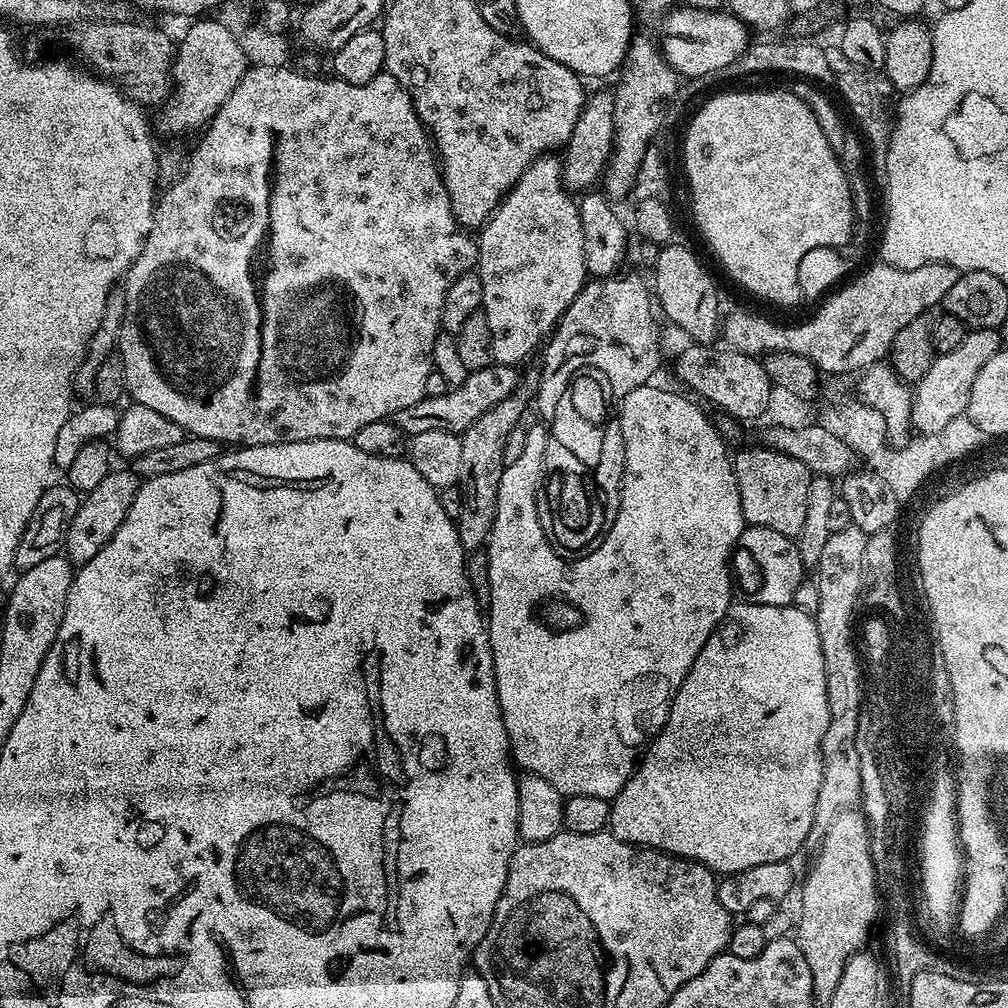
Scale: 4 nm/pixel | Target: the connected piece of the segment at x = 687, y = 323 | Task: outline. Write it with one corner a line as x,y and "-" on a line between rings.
669,242
661,247
654,269
654,296
658,301
659,311
662,316
664,311
664,316
670,323
677,324
686,335
692,336
688,338
702,344
712,344
722,328
720,292
716,289
711,274
704,269
703,262
686,245
676,243

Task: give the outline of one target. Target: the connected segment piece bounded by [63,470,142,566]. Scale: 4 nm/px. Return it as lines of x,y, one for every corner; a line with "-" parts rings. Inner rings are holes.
114,470
106,474
106,478
102,478
102,483
94,486
94,490
87,492
81,499
78,514
74,514
74,519
70,522
63,547
65,556
73,565
79,566
90,561
113,537
118,526
126,518
130,506
134,506
134,494
138,494
141,483
141,477
131,470

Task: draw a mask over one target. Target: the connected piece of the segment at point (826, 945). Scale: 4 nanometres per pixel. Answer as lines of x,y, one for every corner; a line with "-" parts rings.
849,810
838,814
830,830
826,830
826,838
815,852
816,861
809,866
804,889
800,892
800,916
798,912
798,927
794,936
806,958
806,966
810,966
812,996
817,1005
826,1006
830,998
834,998
838,982
842,982
842,970
846,970
846,962
855,952
861,951
867,945
864,943
867,942
868,935
872,932
872,923
880,912
880,900
876,897
878,879
872,864
868,822
863,811

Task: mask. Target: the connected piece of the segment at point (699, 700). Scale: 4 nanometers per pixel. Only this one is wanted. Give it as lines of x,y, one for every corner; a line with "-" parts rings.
733,603
724,621
706,638
706,646
694,658
694,666
686,674
682,686
672,698
672,709
664,729
654,737
641,755
636,771
626,782
623,790
611,801
612,835
628,844
645,848
655,848
657,852
667,852
670,856
683,856
686,860
696,860
717,874
750,870
750,866
762,866
766,862
791,861
792,855
808,844
810,826
814,822
814,806
818,802
818,786
822,786
822,754
820,747
830,722
830,702
826,690
826,670
822,658
822,642
818,638
818,626
811,611
803,612
792,604
770,606
769,604

